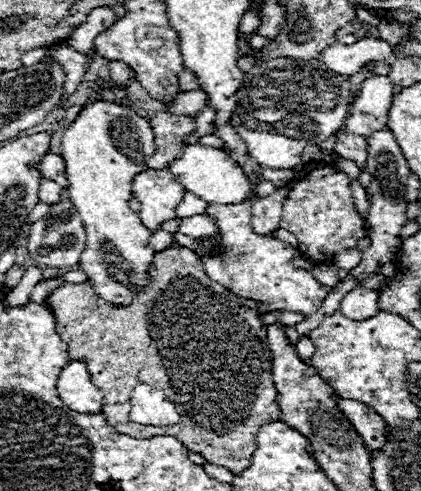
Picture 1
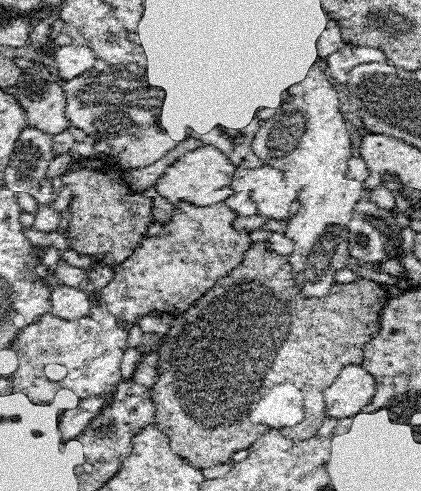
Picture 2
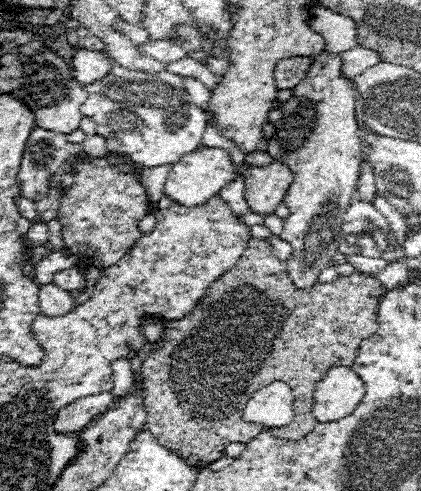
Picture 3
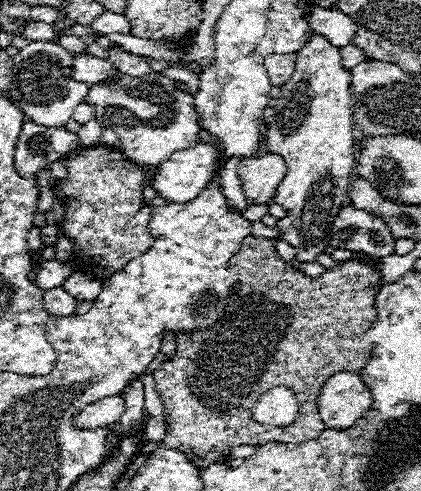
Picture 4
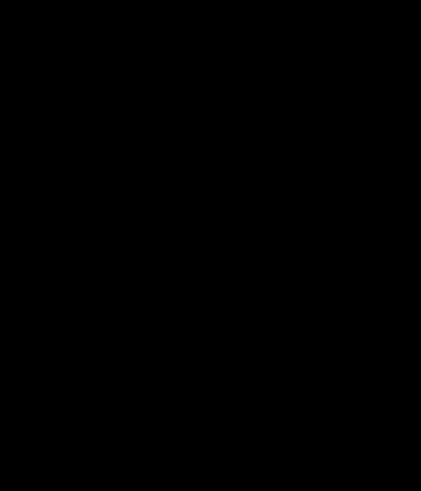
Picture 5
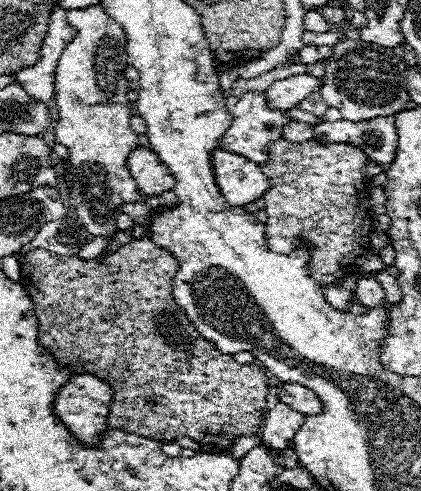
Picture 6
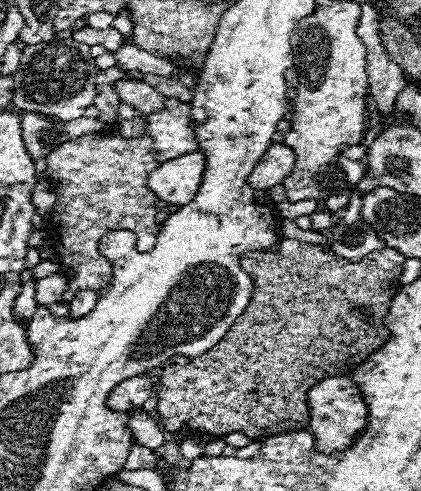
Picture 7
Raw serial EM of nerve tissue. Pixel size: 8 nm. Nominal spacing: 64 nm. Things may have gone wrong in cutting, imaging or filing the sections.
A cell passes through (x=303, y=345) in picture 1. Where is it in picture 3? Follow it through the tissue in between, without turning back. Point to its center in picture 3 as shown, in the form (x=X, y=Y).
(x=123, y=374)

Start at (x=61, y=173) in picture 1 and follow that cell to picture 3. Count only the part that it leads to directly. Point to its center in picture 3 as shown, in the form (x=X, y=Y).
(x=366, y=188)

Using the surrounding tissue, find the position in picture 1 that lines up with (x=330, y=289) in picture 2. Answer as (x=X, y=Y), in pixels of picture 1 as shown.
(x=100, y=289)

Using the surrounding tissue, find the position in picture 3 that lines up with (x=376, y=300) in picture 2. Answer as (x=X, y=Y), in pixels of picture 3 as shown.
(x=366, y=300)

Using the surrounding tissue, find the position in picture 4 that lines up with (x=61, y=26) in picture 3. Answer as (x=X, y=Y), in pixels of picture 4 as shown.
(x=53, y=22)

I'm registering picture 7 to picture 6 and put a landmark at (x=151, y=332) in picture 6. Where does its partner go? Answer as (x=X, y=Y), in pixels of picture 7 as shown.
(x=269, y=332)

